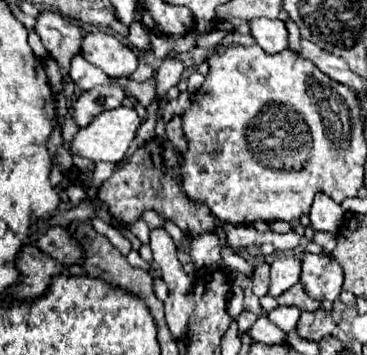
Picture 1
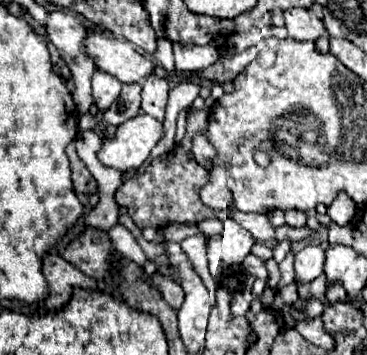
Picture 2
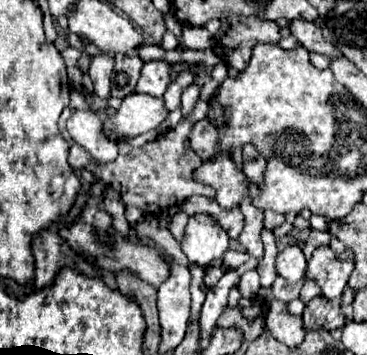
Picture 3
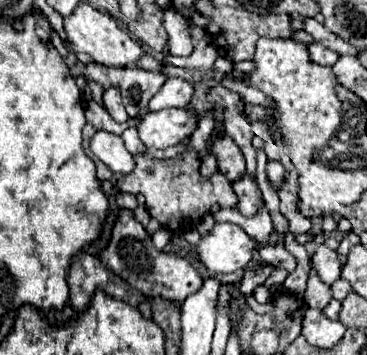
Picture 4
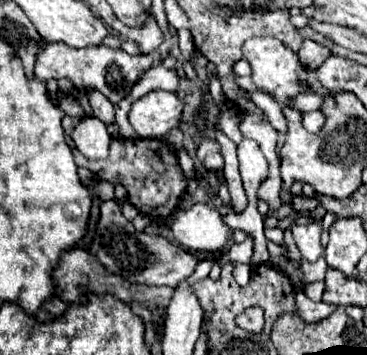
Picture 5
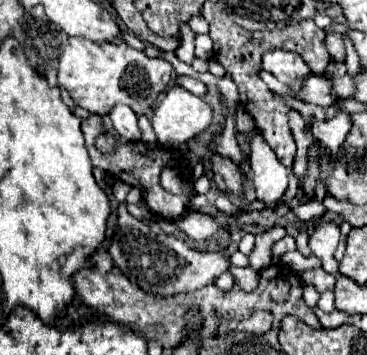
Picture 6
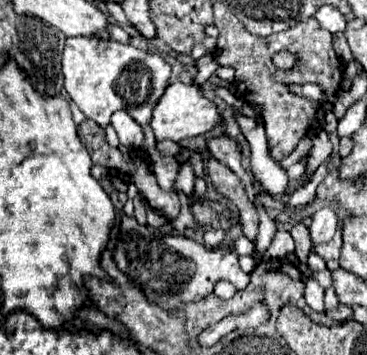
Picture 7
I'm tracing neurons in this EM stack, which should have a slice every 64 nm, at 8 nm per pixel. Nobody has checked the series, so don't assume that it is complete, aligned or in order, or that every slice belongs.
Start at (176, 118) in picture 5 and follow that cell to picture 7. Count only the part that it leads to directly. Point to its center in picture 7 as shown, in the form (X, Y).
(181, 113)

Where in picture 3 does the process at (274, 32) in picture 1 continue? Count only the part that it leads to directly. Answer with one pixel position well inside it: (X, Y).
(311, 36)

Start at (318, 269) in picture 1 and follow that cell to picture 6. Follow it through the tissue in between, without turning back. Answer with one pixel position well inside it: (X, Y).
(364, 250)

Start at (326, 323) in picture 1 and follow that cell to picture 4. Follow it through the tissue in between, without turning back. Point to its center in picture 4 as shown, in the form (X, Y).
(356, 313)

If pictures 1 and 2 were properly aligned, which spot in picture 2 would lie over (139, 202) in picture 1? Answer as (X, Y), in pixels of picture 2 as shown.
(155, 212)

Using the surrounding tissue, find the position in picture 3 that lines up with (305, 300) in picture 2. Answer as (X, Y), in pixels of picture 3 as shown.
(281, 305)

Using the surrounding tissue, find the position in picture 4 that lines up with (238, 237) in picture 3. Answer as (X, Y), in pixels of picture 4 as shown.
(265, 249)

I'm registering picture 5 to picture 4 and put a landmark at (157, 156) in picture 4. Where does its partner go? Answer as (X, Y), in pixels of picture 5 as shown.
(137, 144)

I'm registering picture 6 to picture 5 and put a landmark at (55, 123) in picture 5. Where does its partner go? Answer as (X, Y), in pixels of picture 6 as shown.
(71, 125)

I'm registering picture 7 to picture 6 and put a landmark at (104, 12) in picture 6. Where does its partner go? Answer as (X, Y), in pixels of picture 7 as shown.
(102, 14)

